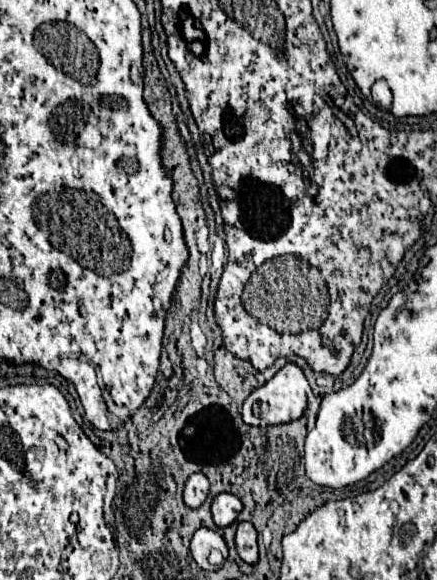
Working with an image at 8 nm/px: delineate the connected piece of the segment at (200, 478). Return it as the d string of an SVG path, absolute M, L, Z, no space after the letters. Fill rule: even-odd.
M195 472L187 478L185 482L185 490L183 490L183 502L189 506L189 508L197 508L205 502L207 498L207 492L209 492L209 480L205 474L201 472Z

